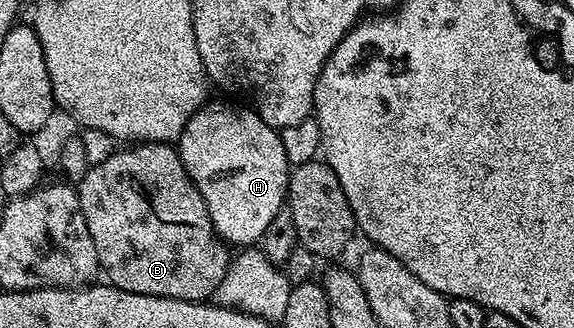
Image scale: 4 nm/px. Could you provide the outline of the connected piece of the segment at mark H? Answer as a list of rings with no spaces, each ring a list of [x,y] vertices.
[[[212,99],[201,105],[198,112],[186,123],[178,148],[190,179],[198,187],[206,203],[216,236],[232,247],[252,247],[259,242],[266,227],[270,227],[270,219],[274,219],[274,215],[285,208],[290,166],[286,151],[282,151],[279,132],[270,128],[254,110],[228,101]]]

